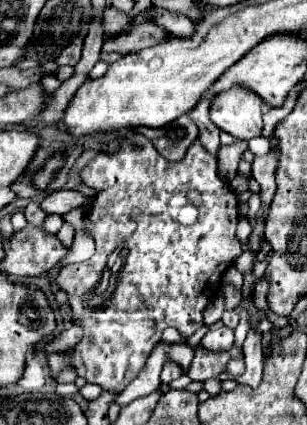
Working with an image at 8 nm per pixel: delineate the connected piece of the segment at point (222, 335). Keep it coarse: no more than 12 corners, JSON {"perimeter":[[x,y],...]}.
{"perimeter":[[213,327],[199,345],[209,351],[225,351],[233,345],[233,331]]}

